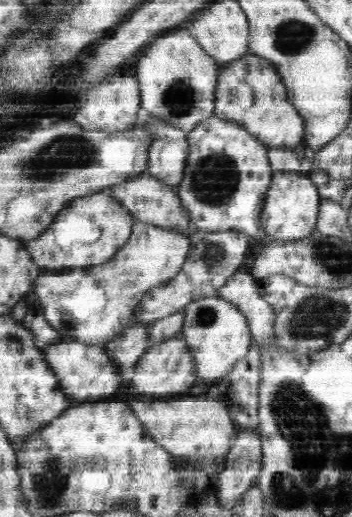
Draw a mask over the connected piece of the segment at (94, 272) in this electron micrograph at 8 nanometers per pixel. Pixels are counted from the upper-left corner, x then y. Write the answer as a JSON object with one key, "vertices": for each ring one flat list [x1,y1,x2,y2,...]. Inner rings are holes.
{"vertices":[[137,222,127,243,109,260,83,268,41,271,35,280,34,290,41,300,42,308,49,324,63,336,87,343,108,345,121,335,135,320,134,313,150,289,175,277,189,251,189,237,161,229,157,226]]}

